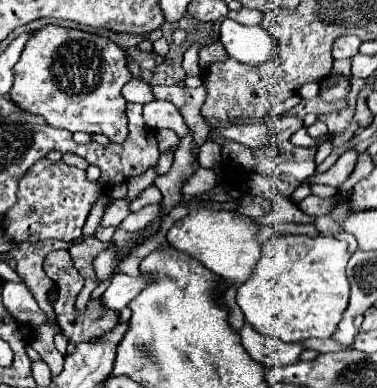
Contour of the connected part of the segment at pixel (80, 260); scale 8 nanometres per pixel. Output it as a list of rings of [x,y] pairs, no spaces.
[[[94,235],[92,237],[88,237],[88,239],[84,239],[82,243],[78,243],[78,245],[74,245],[74,247],[70,247],[68,251],[70,251],[70,257],[72,257],[72,261],[74,261],[74,265],[76,265],[76,269],[80,269],[80,275],[84,277],[84,287],[82,287],[82,291],[78,293],[78,297],[76,297],[76,309],[78,311],[84,311],[86,309],[86,305],[88,305],[88,297],[90,297],[90,293],[92,293],[92,289],[98,285],[98,279],[96,279],[96,275],[94,275],[94,269],[92,269],[92,259],[100,253],[100,251],[104,251],[104,249],[108,249],[110,247],[110,243],[102,243],[102,241],[98,241]]]

